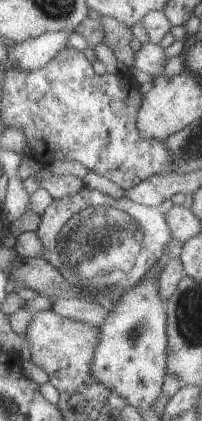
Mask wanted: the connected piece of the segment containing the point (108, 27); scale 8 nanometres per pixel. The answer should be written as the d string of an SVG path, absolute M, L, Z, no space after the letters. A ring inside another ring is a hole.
M102 16L101 20L105 38L103 43L122 61L129 69L133 69L135 52L130 43L135 38L133 29L125 23L120 23L116 18Z

